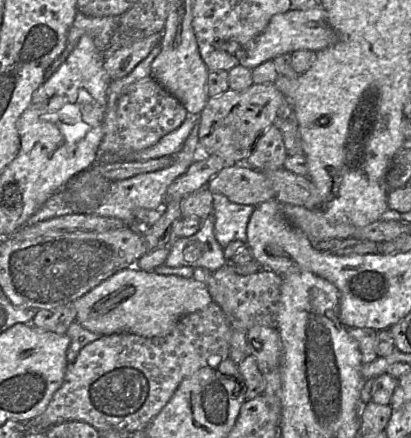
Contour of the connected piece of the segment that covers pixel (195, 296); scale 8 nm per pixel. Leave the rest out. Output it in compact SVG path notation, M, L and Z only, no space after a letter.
M131 266L111 275L74 301L75 320L100 335L133 333L145 337L168 334L185 315L209 305L212 296L205 283L177 275L161 275Z

